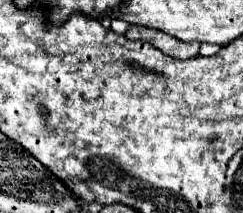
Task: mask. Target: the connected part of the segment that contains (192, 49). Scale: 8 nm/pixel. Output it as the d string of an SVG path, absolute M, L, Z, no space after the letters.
M130 26L130 30L124 34L128 40L146 40L152 46L160 48L164 54L178 58L178 60L188 60L198 56L200 42L180 42L178 38L172 38L160 30L152 28L142 28L142 26Z

